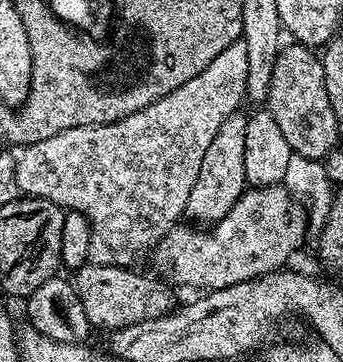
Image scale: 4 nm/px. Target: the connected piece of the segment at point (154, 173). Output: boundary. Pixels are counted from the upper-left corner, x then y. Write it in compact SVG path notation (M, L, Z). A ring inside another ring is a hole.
M237 42L226 46L202 74L190 78L178 90L166 94L158 102L130 114L113 124L95 124L94 126L82 126L81 128L71 128L54 138L46 138L42 142L34 142L23 149L24 153L19 153L16 169L18 170L18 186L24 196L40 196L43 200L54 202L59 208L74 212L84 212L86 218L92 226L92 245L90 246L89 261L94 264L113 264L119 268L130 268L139 265L139 260L149 255L155 249L161 238L181 223L185 215L184 207L190 198L190 190L194 190L194 178L198 178L198 169L202 166L202 157L206 155L206 150L210 147L210 142L214 142L214 136L218 134L220 127L228 116L233 116L241 107L240 103L246 100L247 90L247 46L243 42Z

